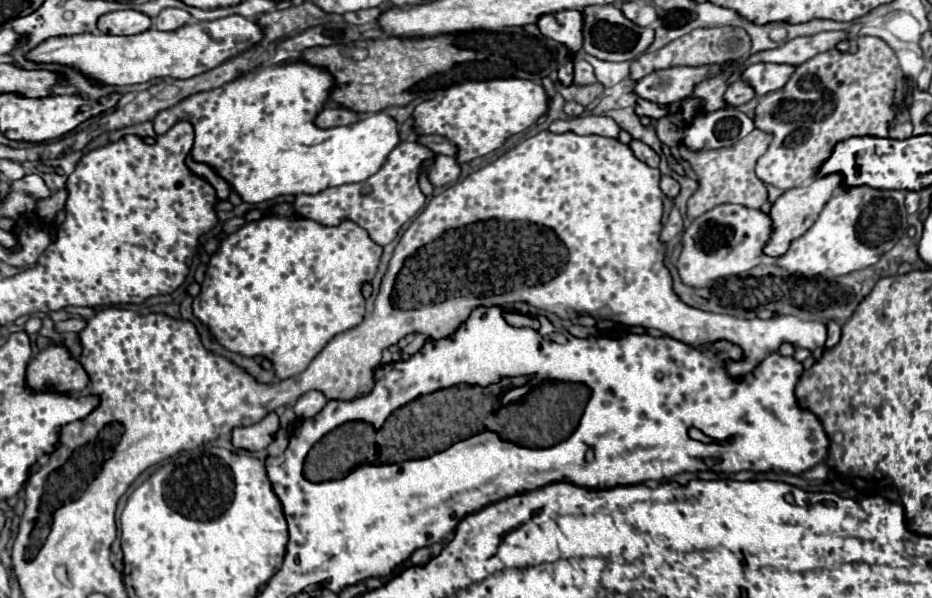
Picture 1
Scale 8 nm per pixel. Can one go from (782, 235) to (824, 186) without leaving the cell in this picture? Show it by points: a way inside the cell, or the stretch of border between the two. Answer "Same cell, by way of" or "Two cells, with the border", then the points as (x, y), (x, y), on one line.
Same cell, by way of (801, 211)

